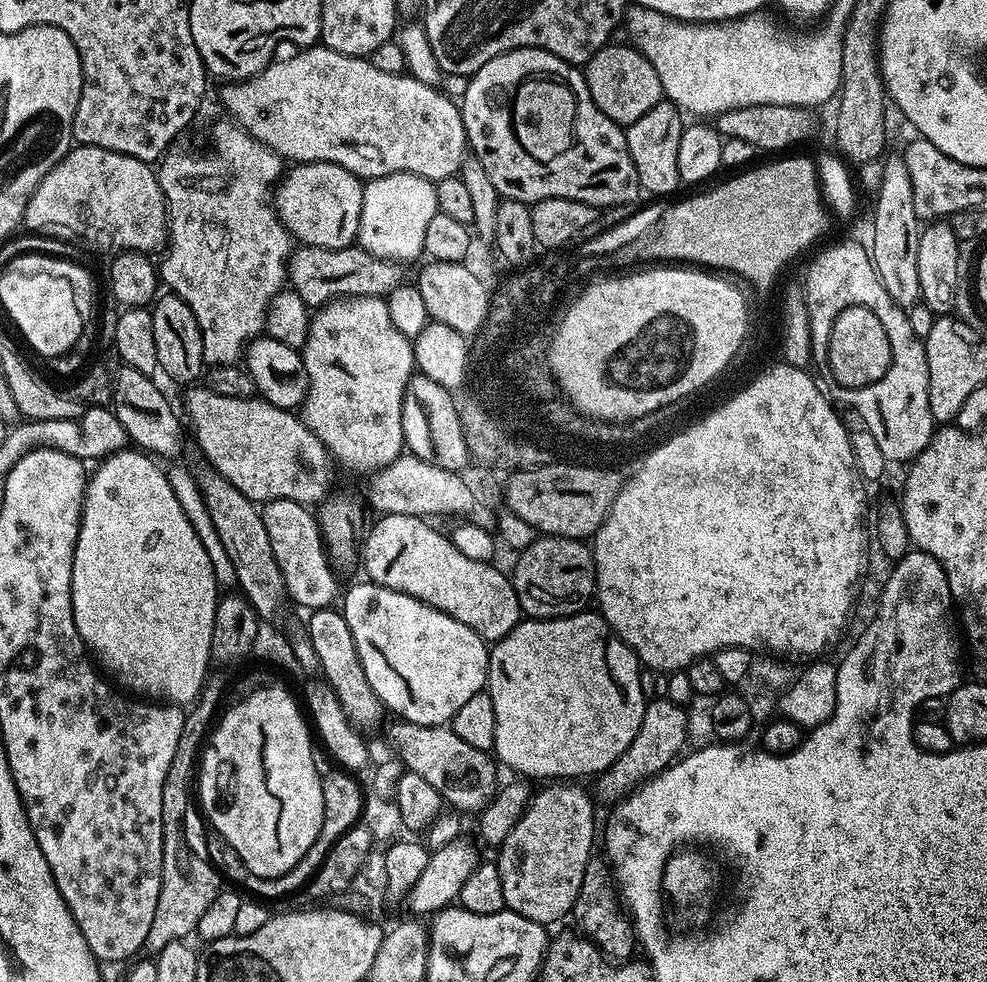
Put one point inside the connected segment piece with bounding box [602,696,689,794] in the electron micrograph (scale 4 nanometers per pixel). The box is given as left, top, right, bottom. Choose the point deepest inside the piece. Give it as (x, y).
(664, 729)

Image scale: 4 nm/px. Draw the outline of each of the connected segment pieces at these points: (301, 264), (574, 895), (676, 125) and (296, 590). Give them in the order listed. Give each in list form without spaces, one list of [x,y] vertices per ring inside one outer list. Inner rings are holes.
[[[300,246],[292,254],[288,274],[291,291],[296,292],[309,306],[323,306],[334,300],[354,296],[387,297],[389,292],[405,283],[406,276],[399,263],[376,257],[359,246],[346,248],[309,248]]]
[[[552,782],[525,807],[520,820],[510,830],[498,848],[498,867],[502,878],[504,906],[507,911],[517,912],[534,922],[551,926],[571,913],[583,886],[585,873],[589,871],[588,859],[592,856],[592,839],[598,836],[598,820],[592,813],[592,800],[576,782]]]
[[[661,100],[654,107],[646,112],[637,122],[630,124],[625,129],[627,138],[627,148],[630,150],[631,158],[634,160],[635,172],[638,174],[641,189],[652,196],[668,196],[668,194],[679,189],[680,175],[678,174],[678,142],[681,141],[681,134],[684,129],[684,121],[682,122],[681,111],[669,100]]]
[[[270,500],[262,508],[270,547],[274,550],[278,566],[281,567],[287,595],[293,601],[296,599],[302,607],[308,608],[307,610],[315,610],[335,605],[341,588],[335,574],[332,573],[333,561],[330,559],[324,534],[320,531],[319,519],[315,515],[312,517],[308,512],[311,511],[305,505],[293,500]]]

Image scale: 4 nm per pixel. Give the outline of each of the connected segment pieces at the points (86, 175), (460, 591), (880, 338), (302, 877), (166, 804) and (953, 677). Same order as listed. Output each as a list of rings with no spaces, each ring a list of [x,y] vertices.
[[[76,146],[48,171],[46,178],[42,178],[26,206],[22,224],[29,233],[47,236],[53,241],[77,240],[88,248],[101,248],[108,253],[119,250],[148,254],[153,251],[151,248],[165,243],[168,208],[160,189],[160,177],[151,163],[105,148]]]
[[[410,514],[381,515],[380,521],[368,532],[368,537],[362,540],[362,556],[364,552],[364,572],[373,584],[380,584],[395,592],[412,596],[432,608],[437,608],[442,614],[450,614],[462,626],[470,626],[474,634],[478,634],[485,642],[495,642],[510,634],[514,626],[522,619],[518,594],[514,590],[511,579],[495,568],[495,563],[487,560],[466,558],[455,548],[447,535],[442,536],[431,528],[427,519]]]
[[[850,306],[840,311],[832,320],[827,358],[827,369],[830,368],[836,386],[841,389],[859,389],[884,377],[891,362],[891,350],[878,316],[862,306]]]
[[[344,770],[335,771],[325,771],[322,776],[322,792],[328,792],[328,800],[324,803],[322,830],[318,834],[314,846],[310,846],[307,854],[289,872],[280,876],[280,884],[256,884],[256,875],[237,858],[233,848],[219,838],[212,838],[212,841],[209,842],[208,852],[206,851],[207,859],[212,862],[220,860],[221,865],[219,864],[219,867],[227,879],[229,876],[230,879],[245,884],[245,888],[249,893],[260,898],[264,898],[262,896],[284,896],[287,892],[293,891],[292,893],[295,893],[297,890],[303,889],[319,871],[328,856],[328,852],[335,846],[340,836],[361,819],[364,811],[365,793],[362,791],[362,785],[360,786],[359,782],[356,781],[357,777]]]
[[[184,746],[174,752],[174,762],[170,762],[170,770],[162,786],[162,826],[164,827],[162,882],[158,894],[158,906],[154,910],[154,922],[150,926],[146,945],[147,951],[152,951],[149,952],[152,954],[159,954],[174,940],[184,940],[188,935],[191,937],[198,926],[198,918],[206,914],[206,906],[210,906],[210,902],[214,902],[214,898],[222,890],[221,873],[201,853],[200,857],[184,837],[184,815],[188,812],[188,799],[191,796],[193,799],[194,796],[193,769],[198,764],[196,751],[195,747]]]
[[[914,548],[907,554],[903,555],[899,561],[893,565],[894,571],[891,572],[889,578],[883,581],[878,599],[874,608],[873,616],[865,625],[865,628],[857,635],[855,644],[864,644],[864,640],[868,640],[868,636],[876,636],[876,680],[882,681],[884,687],[884,696],[888,696],[888,700],[892,700],[892,705],[904,704],[904,708],[908,708],[908,721],[915,723],[916,713],[919,705],[924,700],[934,700],[936,698],[946,698],[949,693],[958,688],[962,682],[962,660],[960,658],[960,648],[962,652],[962,644],[959,644],[948,624],[948,608],[951,609],[951,596],[949,594],[949,582],[946,580],[945,571],[942,570],[941,564],[937,562],[932,555],[926,554],[924,551]]]

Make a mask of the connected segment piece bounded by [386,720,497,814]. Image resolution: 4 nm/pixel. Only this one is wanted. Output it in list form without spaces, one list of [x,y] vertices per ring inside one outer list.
[[[394,720],[386,732],[386,738],[391,748],[397,750],[396,756],[401,765],[407,771],[422,776],[447,803],[451,803],[449,805],[453,809],[466,814],[481,811],[495,793],[495,761],[489,753],[467,745],[451,727]]]

